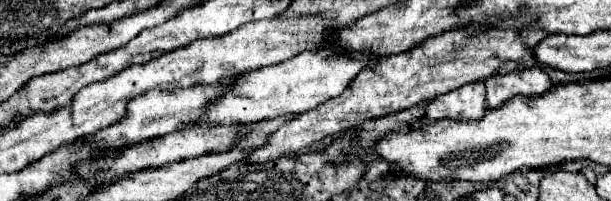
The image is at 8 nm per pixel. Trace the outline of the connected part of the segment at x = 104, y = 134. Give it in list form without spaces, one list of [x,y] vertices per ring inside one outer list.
[[[239,77],[233,79],[219,79],[217,83],[199,83],[199,85],[191,85],[187,89],[173,89],[173,91],[161,91],[161,89],[153,89],[153,91],[145,91],[143,95],[139,95],[137,99],[131,99],[127,103],[127,111],[125,117],[119,119],[117,123],[113,123],[107,129],[101,129],[93,135],[89,135],[89,139],[85,139],[91,147],[95,149],[103,149],[103,147],[125,147],[125,145],[135,145],[141,143],[145,139],[157,139],[161,135],[173,133],[177,129],[181,129],[183,125],[195,123],[203,117],[205,107],[209,107],[211,103],[215,103],[219,97],[223,97],[223,93],[233,87],[233,83]]]

